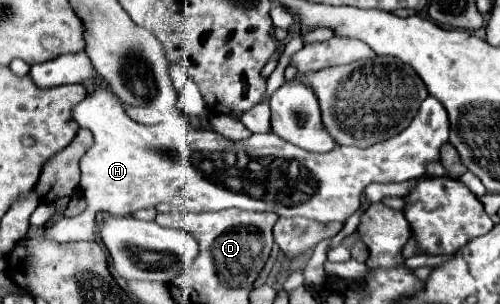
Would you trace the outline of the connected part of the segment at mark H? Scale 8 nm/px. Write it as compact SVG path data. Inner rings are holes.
M95 85L81 103L77 103L71 111L75 123L93 133L95 143L81 159L81 189L87 199L87 209L71 219L61 219L51 229L47 227L47 235L57 241L94 241L97 213L109 215L129 215L137 209L149 209L159 203L169 203L175 209L189 211L217 211L225 207L239 207L247 211L273 211L281 217L309 217L321 221L347 221L359 207L363 189L369 183L401 183L415 177L425 175L425 165L429 161L439 159L439 147L447 143L449 137L449 119L447 111L435 97L427 97L421 103L411 125L377 145L367 149L361 147L335 147L329 153L309 153L303 151L273 133L251 135L245 141L229 141L213 129L185 129L177 133L163 133L161 125L141 125L133 121L119 99L111 95L109 87Z

